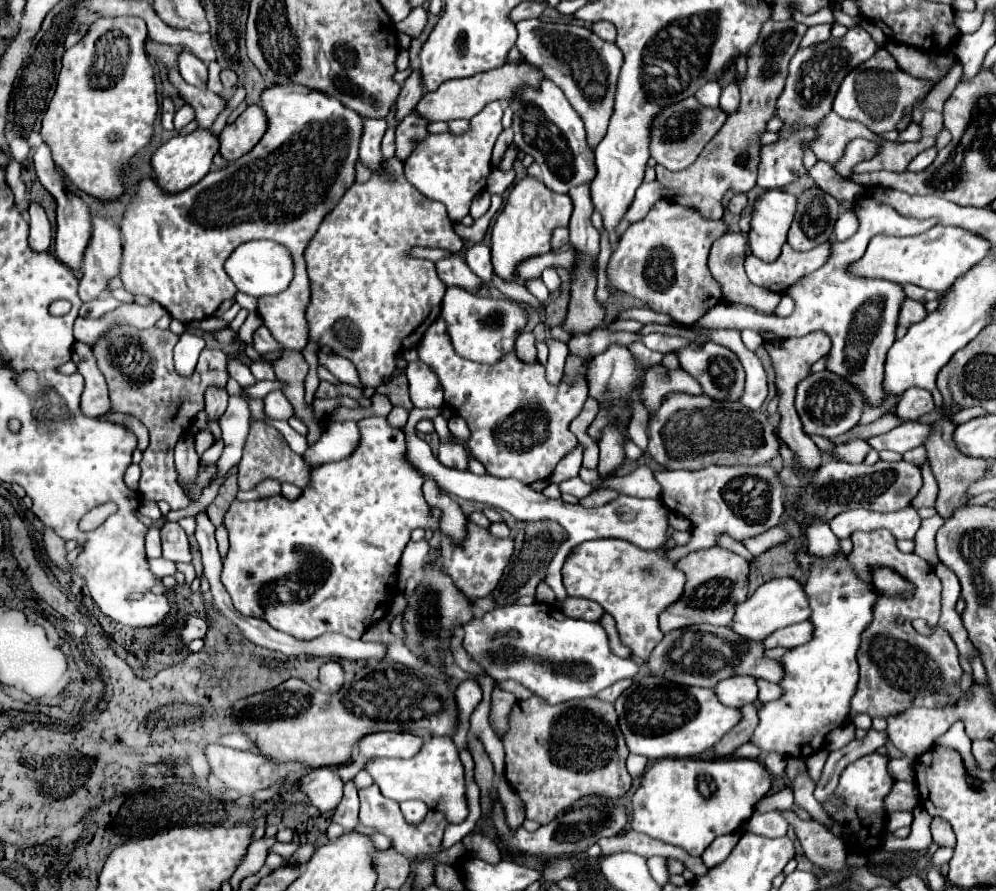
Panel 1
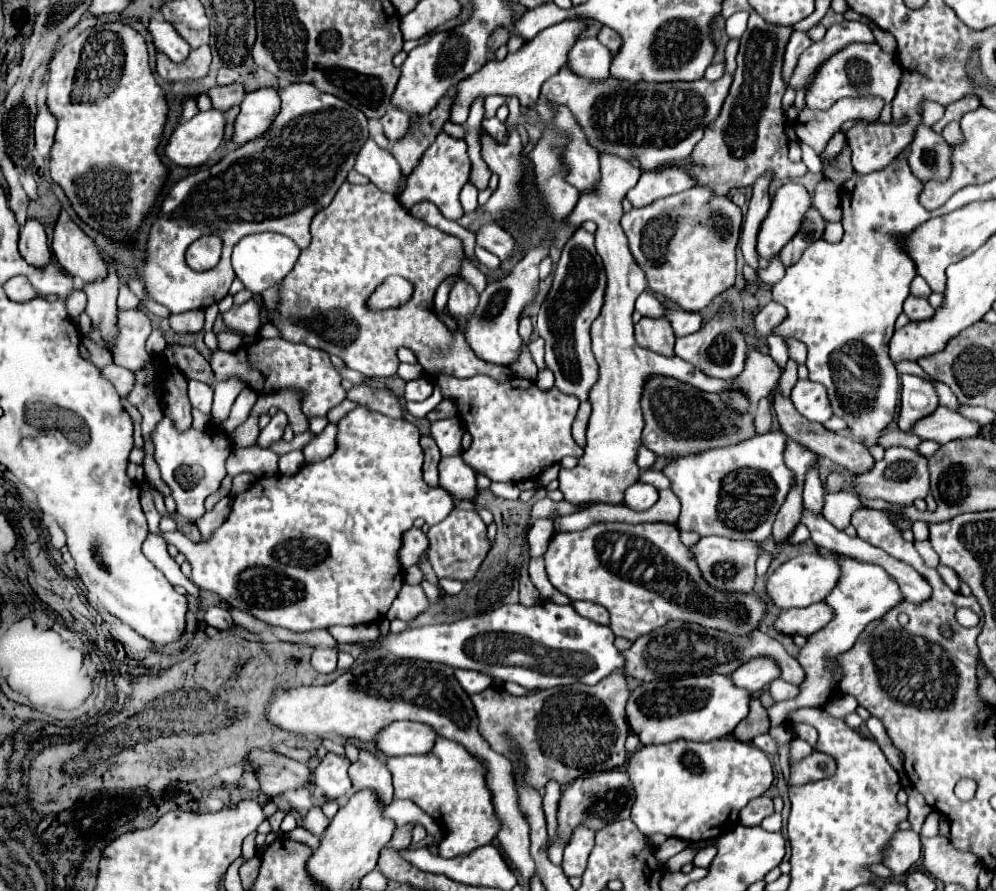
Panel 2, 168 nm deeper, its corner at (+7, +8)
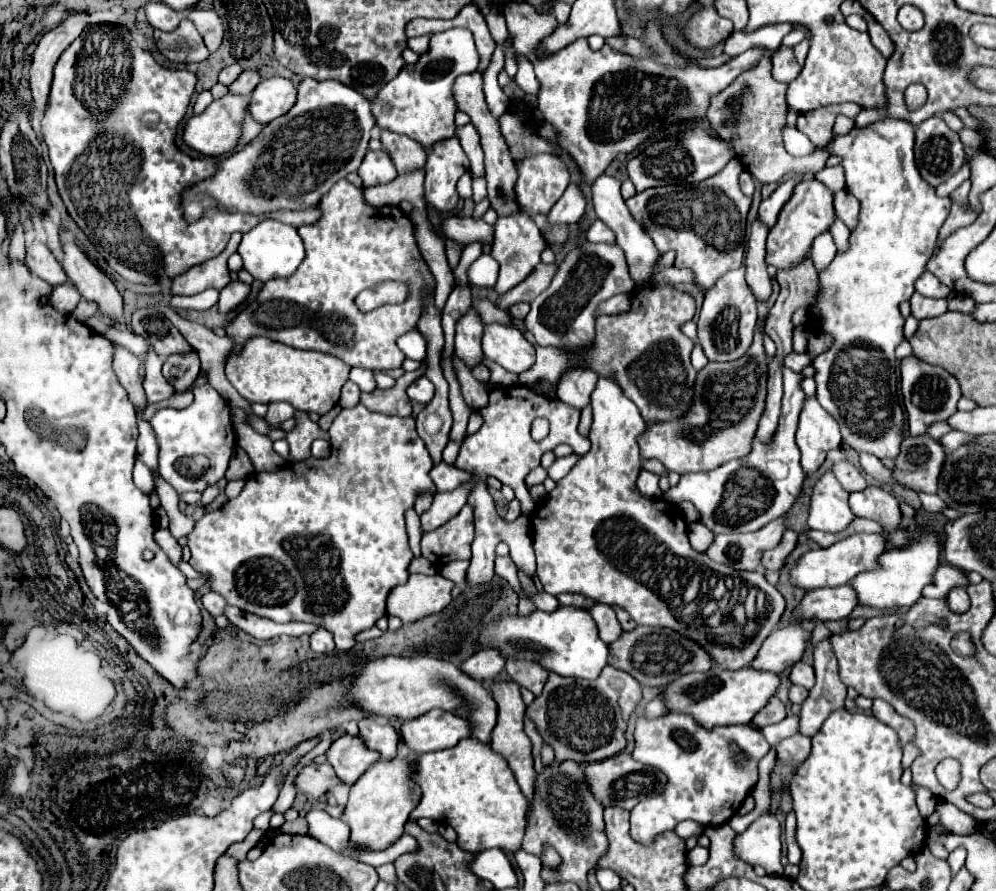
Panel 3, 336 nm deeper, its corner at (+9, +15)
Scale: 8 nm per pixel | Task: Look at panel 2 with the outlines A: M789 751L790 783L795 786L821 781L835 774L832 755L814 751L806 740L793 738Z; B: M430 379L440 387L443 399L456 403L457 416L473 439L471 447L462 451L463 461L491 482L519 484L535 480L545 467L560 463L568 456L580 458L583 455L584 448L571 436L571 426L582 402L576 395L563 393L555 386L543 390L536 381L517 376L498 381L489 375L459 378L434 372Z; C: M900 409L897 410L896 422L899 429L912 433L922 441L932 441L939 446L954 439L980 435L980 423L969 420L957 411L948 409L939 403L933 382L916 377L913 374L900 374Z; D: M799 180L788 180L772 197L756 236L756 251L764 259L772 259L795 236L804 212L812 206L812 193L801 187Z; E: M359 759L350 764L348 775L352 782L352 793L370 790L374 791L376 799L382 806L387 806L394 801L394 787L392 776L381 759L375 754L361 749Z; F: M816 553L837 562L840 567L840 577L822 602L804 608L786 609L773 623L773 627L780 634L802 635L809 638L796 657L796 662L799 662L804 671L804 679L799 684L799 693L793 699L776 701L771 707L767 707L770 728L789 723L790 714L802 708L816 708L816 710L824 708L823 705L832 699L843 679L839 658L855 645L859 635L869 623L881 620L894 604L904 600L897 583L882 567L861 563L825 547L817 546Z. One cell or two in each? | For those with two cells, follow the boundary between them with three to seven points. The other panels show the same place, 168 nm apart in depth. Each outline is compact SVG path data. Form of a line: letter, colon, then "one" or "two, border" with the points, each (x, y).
A: two, border (814, 751), (798, 763), (790, 766)
B: one
C: two, border (939, 403), (928, 414), (916, 420), (907, 429), (908, 431)
D: one
E: one
F: two, border (822, 602), (830, 608), (831, 617), (824, 626), (809, 636)

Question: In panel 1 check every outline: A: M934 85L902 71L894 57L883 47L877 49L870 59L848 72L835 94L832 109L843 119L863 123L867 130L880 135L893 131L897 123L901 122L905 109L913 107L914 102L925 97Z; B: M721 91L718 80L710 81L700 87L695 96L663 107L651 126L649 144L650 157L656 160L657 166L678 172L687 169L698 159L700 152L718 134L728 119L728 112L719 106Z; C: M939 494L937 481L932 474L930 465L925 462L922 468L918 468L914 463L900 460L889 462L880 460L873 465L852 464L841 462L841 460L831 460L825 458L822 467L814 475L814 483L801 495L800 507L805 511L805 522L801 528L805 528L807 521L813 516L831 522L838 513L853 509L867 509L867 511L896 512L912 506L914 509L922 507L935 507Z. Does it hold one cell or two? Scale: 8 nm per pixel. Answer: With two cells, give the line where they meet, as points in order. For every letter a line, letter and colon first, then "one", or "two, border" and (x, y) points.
A: one
B: two, border (695, 96), (703, 105), (718, 106)
C: two, border (921, 468), (922, 485), (910, 503), (911, 505)

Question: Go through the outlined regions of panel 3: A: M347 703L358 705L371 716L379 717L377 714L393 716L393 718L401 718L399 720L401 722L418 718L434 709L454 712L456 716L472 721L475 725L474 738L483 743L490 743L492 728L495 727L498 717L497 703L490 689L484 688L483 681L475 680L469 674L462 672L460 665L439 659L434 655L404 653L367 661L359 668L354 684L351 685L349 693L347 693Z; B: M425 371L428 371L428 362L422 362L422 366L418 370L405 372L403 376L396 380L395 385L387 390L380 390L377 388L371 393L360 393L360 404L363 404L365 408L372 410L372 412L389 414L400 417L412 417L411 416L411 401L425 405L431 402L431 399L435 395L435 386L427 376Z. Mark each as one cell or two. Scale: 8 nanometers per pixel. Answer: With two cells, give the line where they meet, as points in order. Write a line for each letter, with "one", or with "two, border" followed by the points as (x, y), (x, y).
A: one
B: two, border (424, 375), (416, 379), (405, 390), (411, 400)

